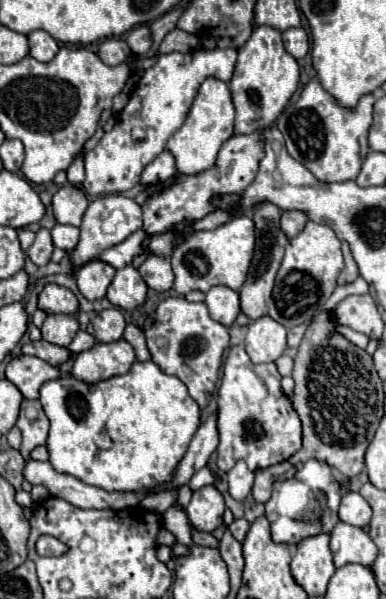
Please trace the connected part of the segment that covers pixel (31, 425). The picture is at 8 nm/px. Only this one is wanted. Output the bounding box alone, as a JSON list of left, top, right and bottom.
[16,400,50,458]

